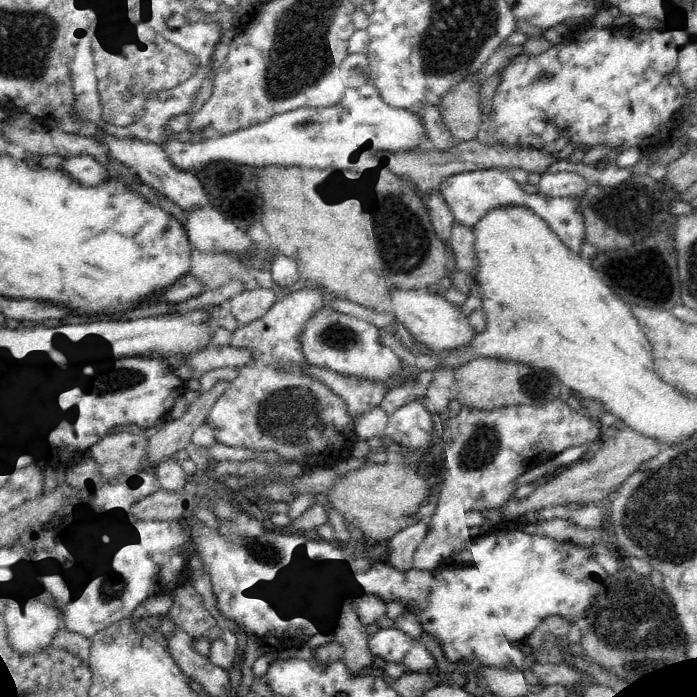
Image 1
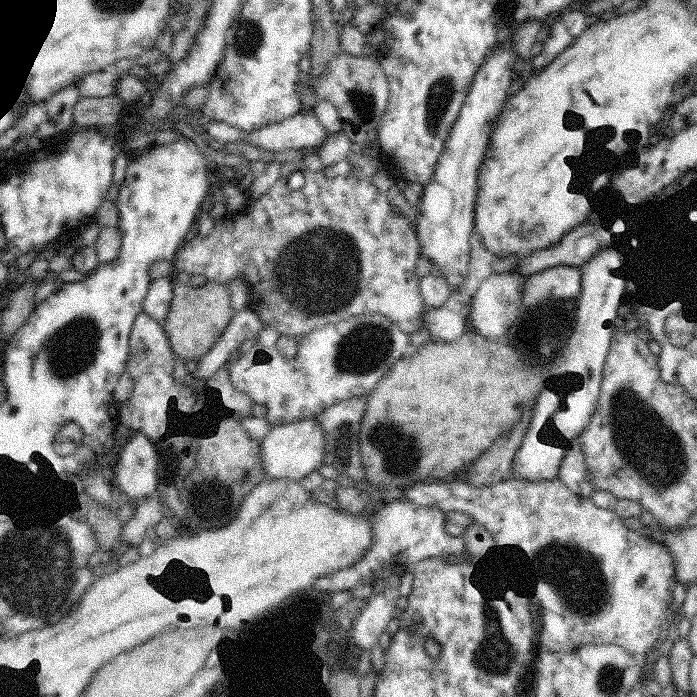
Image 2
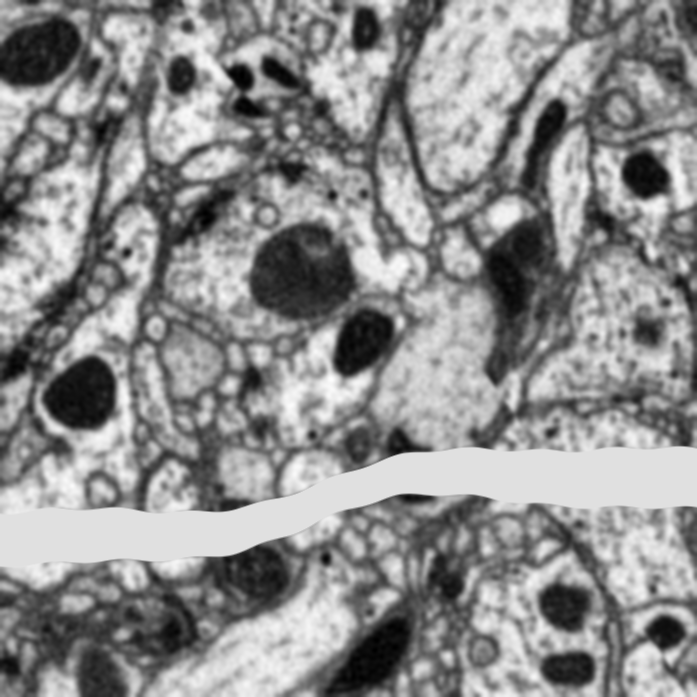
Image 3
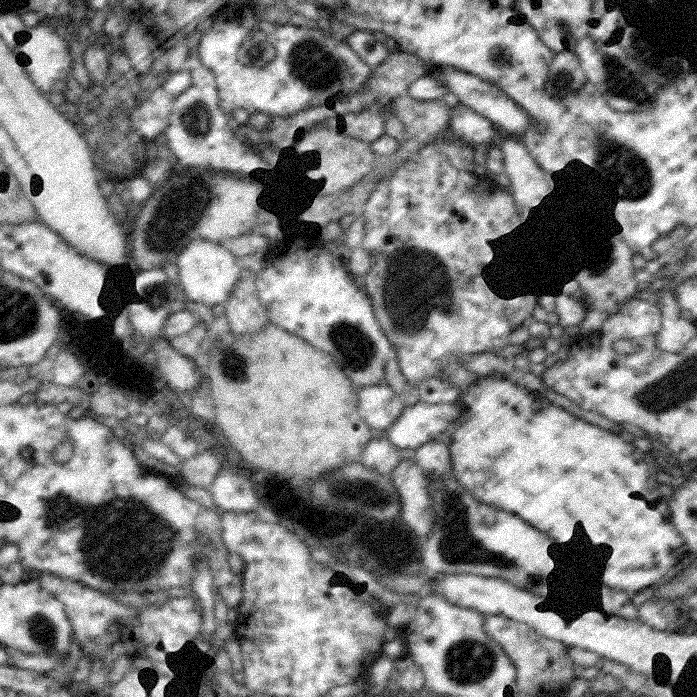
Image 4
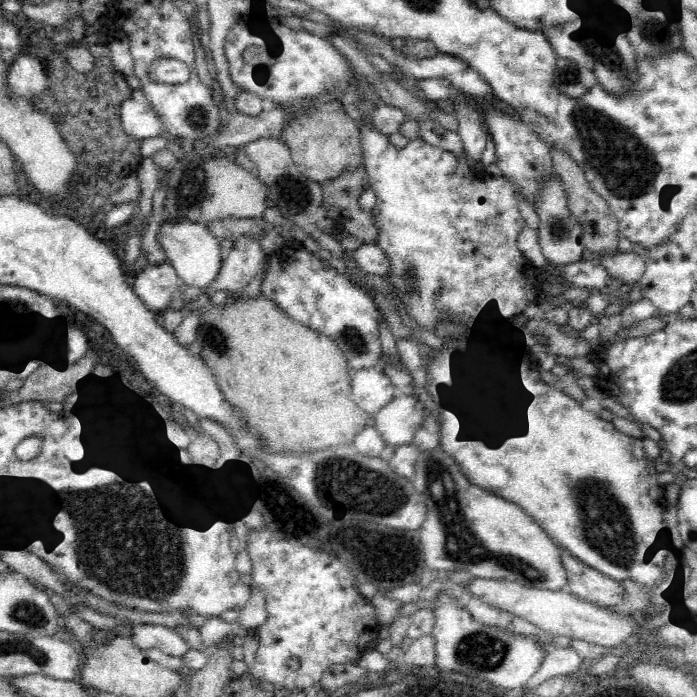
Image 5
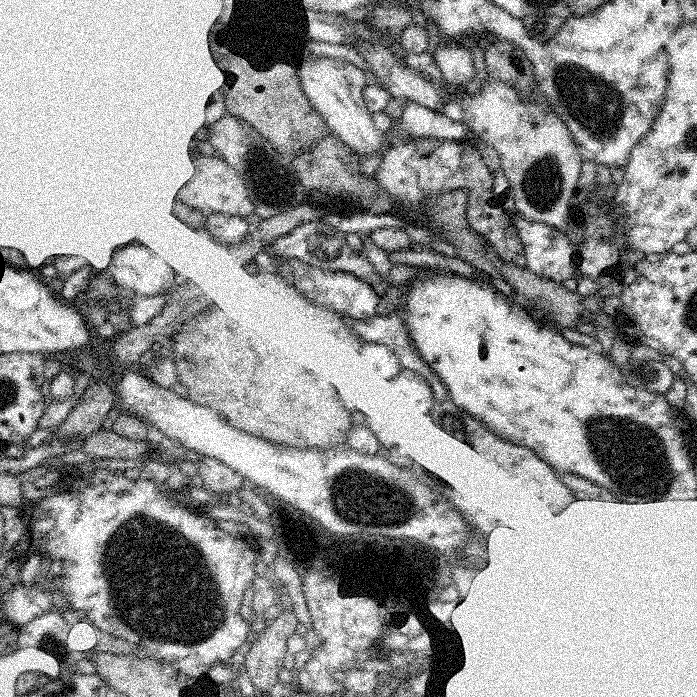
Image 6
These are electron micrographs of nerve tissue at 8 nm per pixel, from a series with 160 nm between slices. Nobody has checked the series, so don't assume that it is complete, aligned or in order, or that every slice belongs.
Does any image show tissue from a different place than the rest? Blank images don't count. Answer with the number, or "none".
none

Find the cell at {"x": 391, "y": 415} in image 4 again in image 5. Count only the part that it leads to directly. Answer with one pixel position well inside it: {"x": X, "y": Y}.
{"x": 372, "y": 391}

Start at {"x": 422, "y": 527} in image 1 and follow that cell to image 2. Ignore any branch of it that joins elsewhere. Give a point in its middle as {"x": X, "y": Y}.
{"x": 157, "y": 303}

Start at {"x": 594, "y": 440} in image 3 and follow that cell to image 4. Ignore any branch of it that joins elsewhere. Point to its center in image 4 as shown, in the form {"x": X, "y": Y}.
{"x": 106, "y": 630}

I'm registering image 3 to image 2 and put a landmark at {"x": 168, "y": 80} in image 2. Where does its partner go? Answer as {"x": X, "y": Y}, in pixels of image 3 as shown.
{"x": 121, "y": 124}

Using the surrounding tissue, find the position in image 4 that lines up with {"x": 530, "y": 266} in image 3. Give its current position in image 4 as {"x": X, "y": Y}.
{"x": 375, "y": 545}

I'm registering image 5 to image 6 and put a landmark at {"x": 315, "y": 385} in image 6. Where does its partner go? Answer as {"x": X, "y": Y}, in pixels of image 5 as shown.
{"x": 323, "y": 367}

